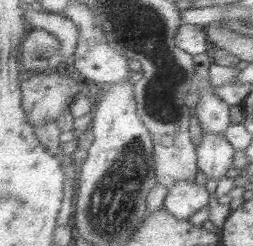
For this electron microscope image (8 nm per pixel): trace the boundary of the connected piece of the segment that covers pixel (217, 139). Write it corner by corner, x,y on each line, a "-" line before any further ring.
203,132
198,151
199,169
210,179
226,179
228,171
235,168
237,149
227,135

